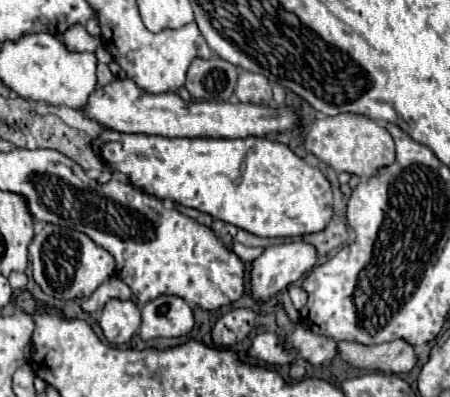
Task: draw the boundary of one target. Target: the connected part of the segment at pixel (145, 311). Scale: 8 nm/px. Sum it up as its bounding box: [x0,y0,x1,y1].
[140,295,194,337]

